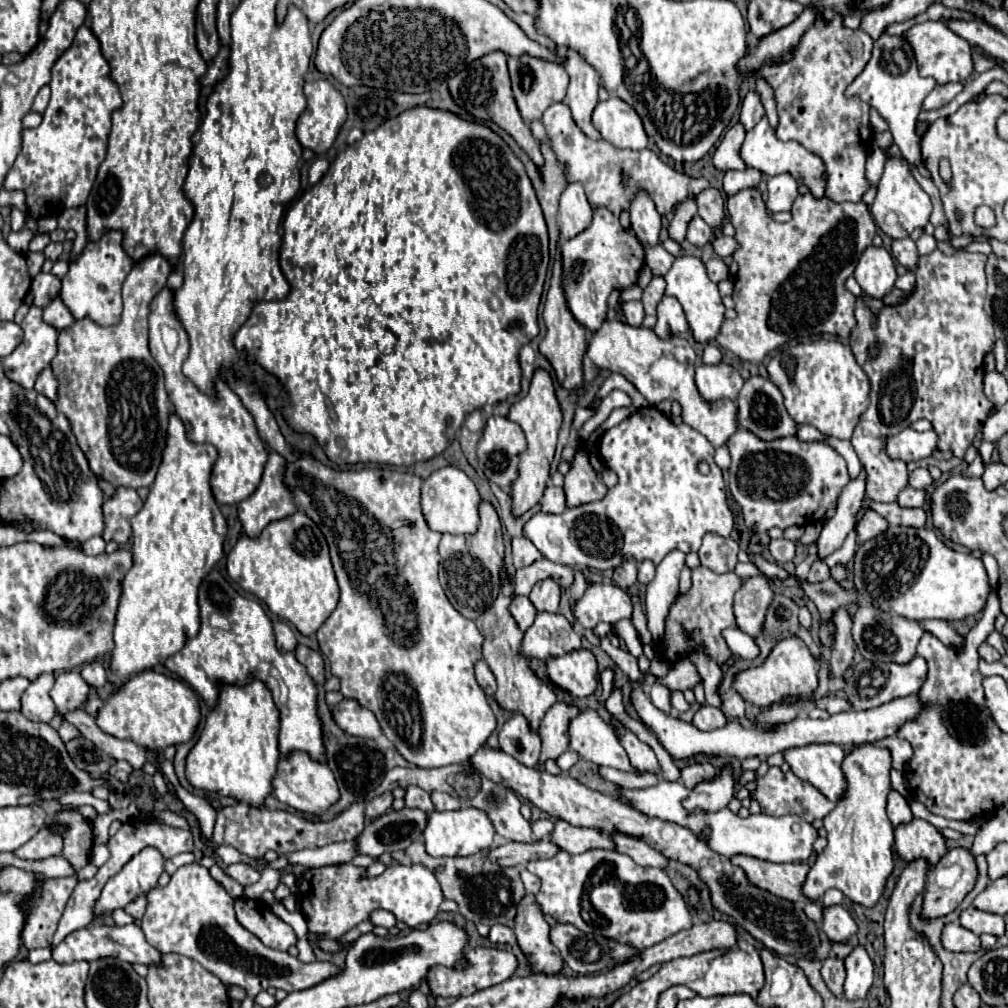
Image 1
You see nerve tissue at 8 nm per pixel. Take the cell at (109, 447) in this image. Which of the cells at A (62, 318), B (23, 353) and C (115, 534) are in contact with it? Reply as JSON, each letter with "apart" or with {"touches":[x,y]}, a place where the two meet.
{"A":{"touches":[67,327]},"B":{"touches":[56,349]},"C":{"touches":[126,487]}}

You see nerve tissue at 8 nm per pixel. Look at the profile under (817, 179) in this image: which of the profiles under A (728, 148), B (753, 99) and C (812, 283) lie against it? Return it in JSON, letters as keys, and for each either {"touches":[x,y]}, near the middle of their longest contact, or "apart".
{"A":{"touches":[739,150]},"B":{"touches":[756,123]},"C":{"touches":[816,197]}}

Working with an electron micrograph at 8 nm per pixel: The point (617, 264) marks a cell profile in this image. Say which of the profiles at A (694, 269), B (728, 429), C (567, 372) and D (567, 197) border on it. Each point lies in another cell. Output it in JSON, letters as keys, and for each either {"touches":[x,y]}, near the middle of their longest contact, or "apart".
{"A":"apart","B":{"touches":[597,326]},"C":{"touches":[565,294]},"D":{"touches":[584,227]}}

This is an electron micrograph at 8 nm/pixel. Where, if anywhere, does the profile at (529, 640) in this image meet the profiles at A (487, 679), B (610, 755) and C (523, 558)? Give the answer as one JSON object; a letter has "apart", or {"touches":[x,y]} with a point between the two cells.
{"A":"apart","B":"apart","C":"apart"}

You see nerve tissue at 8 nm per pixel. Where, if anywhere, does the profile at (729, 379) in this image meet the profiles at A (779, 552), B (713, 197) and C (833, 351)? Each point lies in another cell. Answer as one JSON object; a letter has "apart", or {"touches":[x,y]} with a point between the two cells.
{"A":"apart","B":"apart","C":"apart"}

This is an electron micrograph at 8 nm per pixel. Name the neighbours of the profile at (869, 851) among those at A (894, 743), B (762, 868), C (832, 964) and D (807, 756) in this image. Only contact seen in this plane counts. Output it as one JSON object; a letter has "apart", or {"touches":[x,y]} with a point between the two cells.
{"A":{"touches":[888,750]},"B":{"touches":[803,884]},"C":"apart","D":{"touches":[844,776]}}

